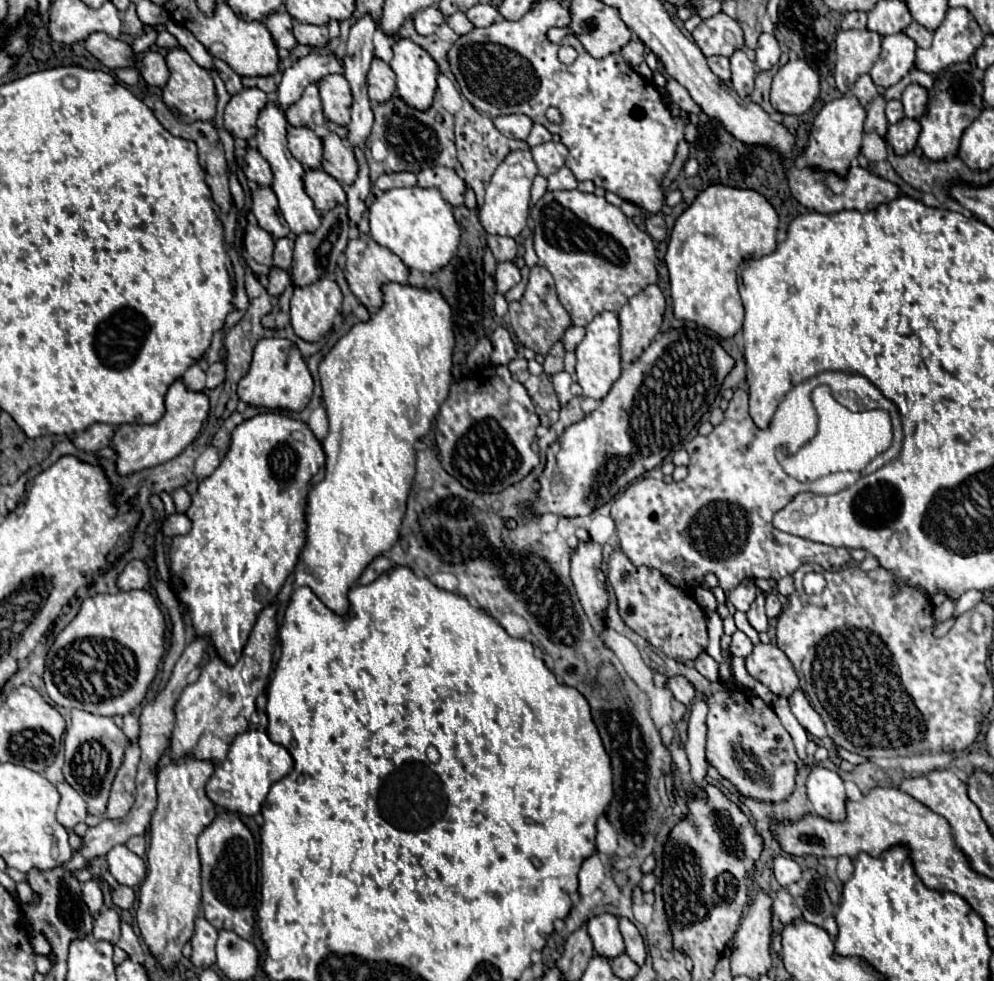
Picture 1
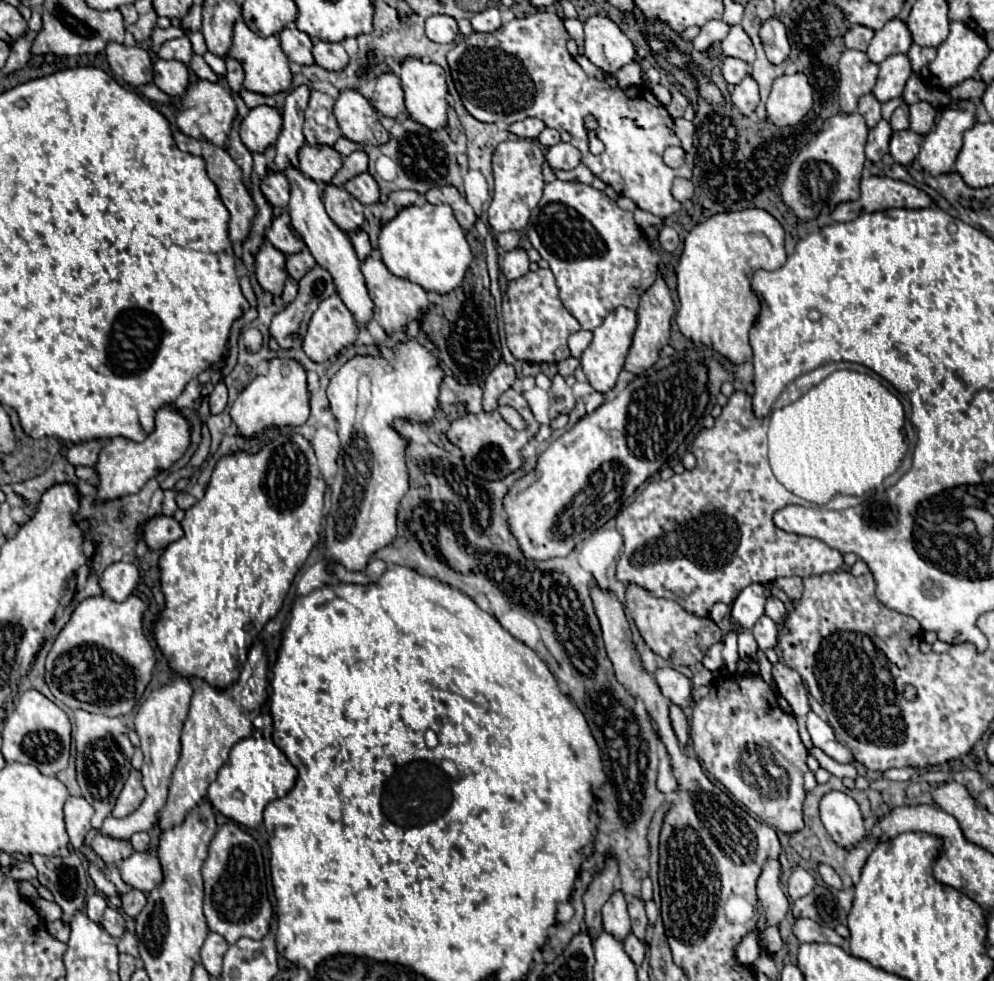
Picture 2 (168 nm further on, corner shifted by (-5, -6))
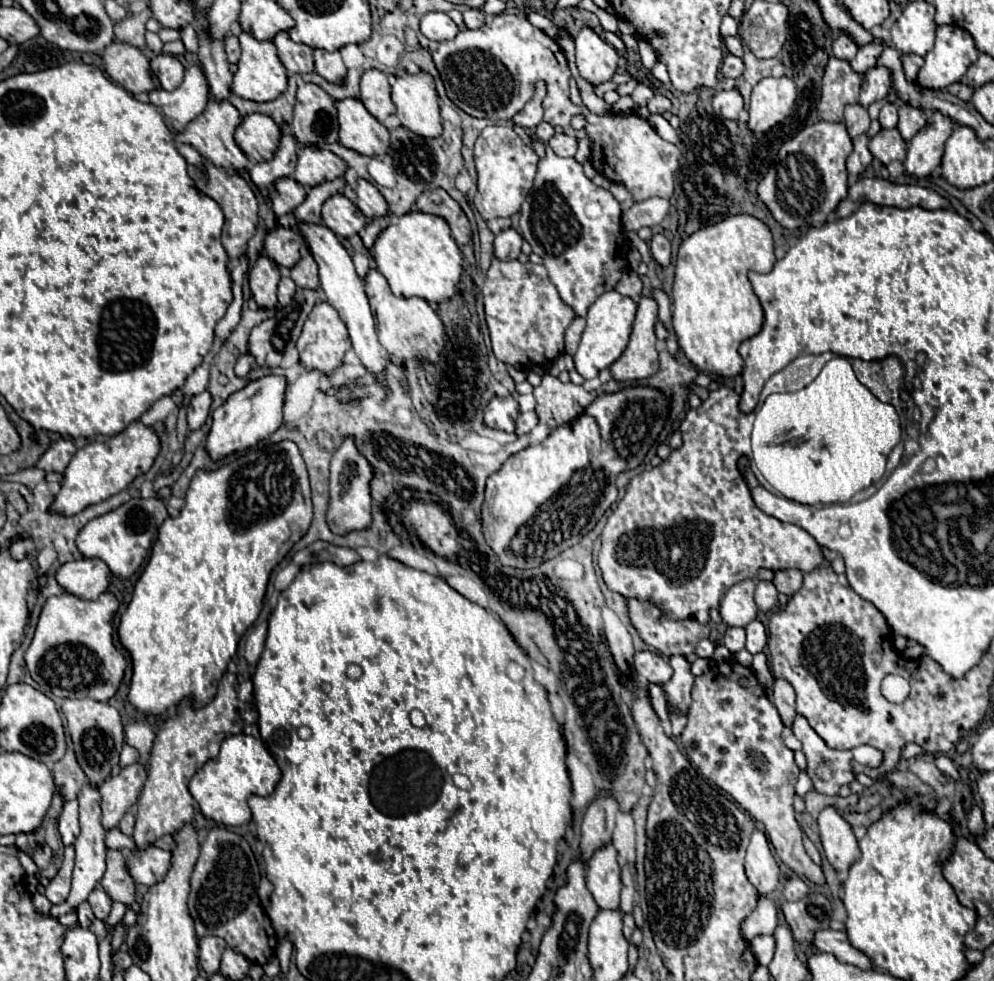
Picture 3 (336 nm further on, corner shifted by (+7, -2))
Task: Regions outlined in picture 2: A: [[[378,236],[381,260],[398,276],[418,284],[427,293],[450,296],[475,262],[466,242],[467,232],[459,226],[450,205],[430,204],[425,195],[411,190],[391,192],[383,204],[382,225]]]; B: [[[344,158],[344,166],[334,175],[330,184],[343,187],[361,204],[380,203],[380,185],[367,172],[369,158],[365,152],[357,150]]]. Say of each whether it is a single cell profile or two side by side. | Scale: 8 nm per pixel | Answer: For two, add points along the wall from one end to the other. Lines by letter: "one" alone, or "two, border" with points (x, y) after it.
A: two, border (426, 202), (405, 206), (382, 225)
B: two, border (366, 171), (348, 179), (343, 186)

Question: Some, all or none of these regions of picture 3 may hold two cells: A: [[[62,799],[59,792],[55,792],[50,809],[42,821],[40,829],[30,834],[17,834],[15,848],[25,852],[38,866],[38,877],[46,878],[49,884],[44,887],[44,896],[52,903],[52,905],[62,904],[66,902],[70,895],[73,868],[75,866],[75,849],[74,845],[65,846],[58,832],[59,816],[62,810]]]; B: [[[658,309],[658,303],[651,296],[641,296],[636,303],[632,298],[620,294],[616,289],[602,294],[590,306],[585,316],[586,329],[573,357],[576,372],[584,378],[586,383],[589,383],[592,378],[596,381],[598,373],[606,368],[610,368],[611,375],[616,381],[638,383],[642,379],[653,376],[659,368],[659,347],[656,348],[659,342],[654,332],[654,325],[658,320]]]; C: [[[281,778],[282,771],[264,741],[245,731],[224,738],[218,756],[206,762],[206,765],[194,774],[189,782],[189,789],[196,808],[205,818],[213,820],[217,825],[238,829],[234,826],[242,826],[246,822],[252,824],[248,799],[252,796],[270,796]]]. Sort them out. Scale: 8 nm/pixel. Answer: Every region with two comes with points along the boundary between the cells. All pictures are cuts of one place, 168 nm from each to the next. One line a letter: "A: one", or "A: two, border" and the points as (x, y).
A: two, border (65, 846), (60, 869), (49, 881)
B: two, border (637, 303), (627, 343), (609, 367)
C: one

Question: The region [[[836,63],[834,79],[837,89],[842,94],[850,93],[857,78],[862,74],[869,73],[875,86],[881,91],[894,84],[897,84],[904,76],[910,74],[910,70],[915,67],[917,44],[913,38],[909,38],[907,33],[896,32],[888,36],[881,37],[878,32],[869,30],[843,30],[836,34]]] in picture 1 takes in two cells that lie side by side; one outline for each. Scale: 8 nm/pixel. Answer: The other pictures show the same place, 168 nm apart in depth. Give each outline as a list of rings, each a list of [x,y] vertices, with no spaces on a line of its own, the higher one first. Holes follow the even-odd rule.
[[[867,28],[837,31],[834,79],[842,94],[850,93],[857,78],[871,71],[881,53],[881,42],[881,35]]]
[[[896,32],[882,37],[881,53],[868,72],[881,91],[897,84],[915,67],[917,44],[907,33]]]

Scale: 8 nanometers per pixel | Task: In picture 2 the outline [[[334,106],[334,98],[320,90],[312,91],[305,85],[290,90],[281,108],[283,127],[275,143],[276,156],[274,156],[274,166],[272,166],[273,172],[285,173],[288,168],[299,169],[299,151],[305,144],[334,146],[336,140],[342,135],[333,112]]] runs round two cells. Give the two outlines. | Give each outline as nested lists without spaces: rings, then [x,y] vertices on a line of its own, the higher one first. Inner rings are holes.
[[[305,85],[290,90],[283,107],[281,116],[282,131],[275,143],[273,172],[285,173],[288,168],[299,169],[299,151],[307,144],[303,134],[305,111],[310,99],[311,89]]]
[[[313,90],[307,103],[303,134],[309,146],[333,147],[342,131],[335,118],[335,100],[320,90]]]

